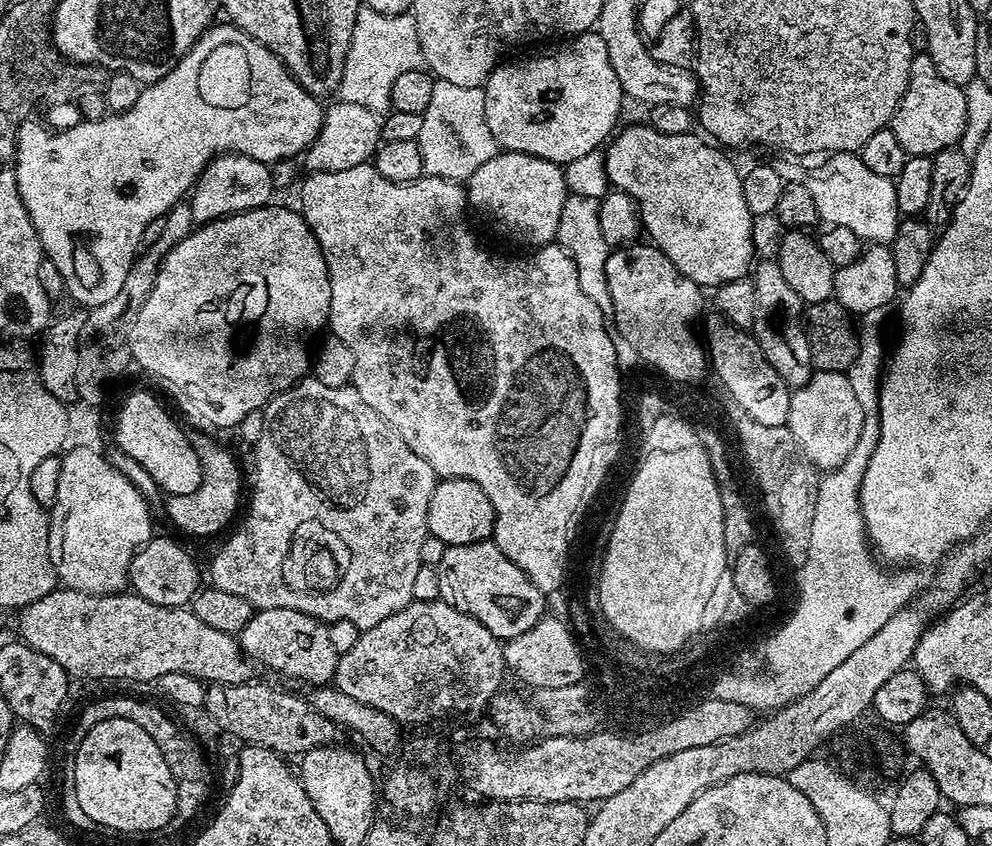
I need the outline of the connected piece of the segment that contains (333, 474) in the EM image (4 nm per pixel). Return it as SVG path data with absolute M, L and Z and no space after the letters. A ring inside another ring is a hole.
M301 378L301 379L299 379L299 380L297 380L297 381L296 381L296 383L295 383L295 384L293 384L293 385L292 385L292 387L291 387L291 388L287 388L287 390L285 390L285 391L284 391L284 392L278 392L278 393L276 393L276 395L275 395L275 396L273 396L273 397L272 397L272 399L271 399L271 400L269 400L269 401L268 401L268 403L267 403L267 404L265 404L265 405L264 405L264 407L263 407L263 409L262 409L262 415L261 415L261 416L260 416L260 430L259 430L259 434L258 434L258 438L257 438L257 440L256 440L256 442L255 442L255 443L254 443L254 449L256 449L256 489L254 489L254 490L253 490L253 492L252 492L252 501L250 501L250 502L249 502L249 504L248 504L248 517L246 517L246 518L245 518L245 520L244 520L244 525L242 525L242 526L241 526L241 528L240 528L240 529L238 529L238 530L237 530L237 532L236 532L236 533L234 533L234 534L233 534L233 536L232 536L232 537L230 537L230 538L229 538L229 540L228 540L228 541L226 541L226 542L225 542L225 544L224 544L224 545L222 545L222 546L221 546L221 548L220 548L220 553L218 553L218 554L217 554L217 556L216 556L216 557L214 557L214 558L213 558L213 560L212 560L212 580L211 580L211 583L212 583L212 584L213 584L213 585L215 585L215 587L217 587L217 588L221 588L221 589L222 589L222 590L226 590L226 594L238 594L238 598L246 598L246 602L250 602L250 603L251 603L251 604L252 604L252 606L253 606L253 609L256 609L256 610L259 610L259 609L261 609L261 608L285 608L285 609L286 609L286 610L298 610L298 611L299 611L299 612L305 612L305 613L306 613L306 614L310 614L310 615L311 615L311 616L313 616L313 618L314 618L314 619L316 619L316 620L323 620L323 621L325 621L325 622L333 622L333 621L332 621L332 620L349 620L349 622L350 622L350 623L352 623L352 624L353 624L353 626L354 626L354 627L356 627L356 630L363 630L363 629L366 629L366 628L373 628L373 627L374 627L374 626L378 626L378 622L382 622L382 621L383 621L383 620L385 620L385 619L386 619L386 618L390 618L390 616L391 616L391 615L392 615L392 614L394 614L394 613L395 613L395 612L400 612L400 611L401 611L401 610L403 610L403 608L405 608L405 606L407 606L407 605L408 605L408 604L410 604L410 603L412 603L412 601L413 601L413 599L414 599L414 593L412 593L412 591L414 591L414 590L415 590L415 588L416 588L416 579L418 579L418 578L419 578L419 576L420 576L420 571L422 571L422 565L421 565L421 563L420 563L420 555L421 555L421 554L422 554L422 542L423 542L423 541L424 541L424 539L425 539L425 538L427 538L427 537L428 537L428 536L429 536L429 535L428 535L428 507L429 507L429 506L430 506L430 498L431 498L431 497L432 497L432 491L433 491L433 490L434 490L434 489L436 489L436 486L437 486L437 483L438 483L438 477L437 477L437 474L436 474L436 472L435 472L435 471L434 471L434 470L433 470L433 468L431 468L431 467L430 467L430 466L429 466L429 464L428 464L428 463L426 463L426 461L425 461L425 460L423 460L423 459L422 459L422 458L418 458L418 454L414 454L414 450L410 450L410 446L406 446L406 442L402 442L402 438L398 438L398 434L397 434L397 433L396 433L396 431L395 431L395 430L393 430L393 429L392 429L392 427L390 427L390 425L388 425L388 424L387 424L387 422L386 422L386 421L384 421L384 420L383 420L383 419L382 419L382 418L378 418L378 414L374 414L374 410L370 410L370 406L366 406L366 402L362 402L362 398L361 398L361 397L360 397L360 395L359 395L359 394L358 394L358 390L357 390L357 389L356 389L356 388L353 388L353 387L351 387L351 386L349 386L349 387L346 387L346 388L335 388L335 387L334 387L334 386L322 386L322 382L318 382L318 381L317 381L317 380L316 380L316 379L314 379L314 378ZM344 546L346 546L346 548L348 548L348 550L346 550L346 552L348 552L348 554L346 554L346 556L348 556L348 558L338 558L338 560L334 560L334 554L336 554L336 552L340 552L340 550L342 550L342 548L344 548Z

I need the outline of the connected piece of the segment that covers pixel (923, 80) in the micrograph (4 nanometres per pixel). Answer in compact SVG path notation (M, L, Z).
M926 54L913 55L910 78L890 125L894 138L902 142L909 156L934 157L937 152L955 149L966 130L966 98L959 84L946 82Z

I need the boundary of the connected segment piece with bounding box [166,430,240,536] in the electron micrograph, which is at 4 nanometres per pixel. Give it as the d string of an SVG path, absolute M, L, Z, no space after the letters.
M194 430L188 432L188 440L194 446L194 450L198 454L198 458L200 459L200 465L202 466L202 482L198 486L198 490L194 490L194 494L186 494L185 496L168 496L166 500L166 508L168 504L168 516L172 519L172 524L176 528L181 528L182 531L185 532L188 536L212 536L215 532L220 532L224 527L227 526L228 523L231 522L232 519L236 516L236 507L240 504L240 468L236 465L236 460L231 456L230 453L227 452L226 449L223 448L222 445L219 444L218 441L215 440L212 436L207 436L204 432L194 432Z

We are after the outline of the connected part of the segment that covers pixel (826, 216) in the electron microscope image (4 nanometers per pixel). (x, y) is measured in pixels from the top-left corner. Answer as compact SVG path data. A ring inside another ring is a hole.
M834 152L831 153L827 158L821 159L821 162L817 168L808 168L804 172L803 179L806 181L808 189L810 190L810 198L814 198L814 206L818 210L820 220L828 226L846 226L850 230L854 230L854 234L860 236L861 241L871 242L873 244L883 244L885 246L891 245L894 234L898 230L898 226L901 222L900 207L898 206L898 198L896 197L896 185L893 181L882 178L882 174L874 174L874 170L869 170L866 166L866 162L862 162L859 155L850 152Z

